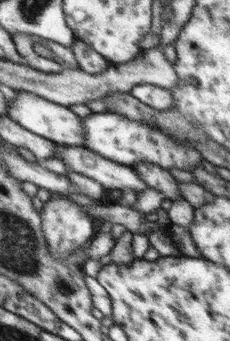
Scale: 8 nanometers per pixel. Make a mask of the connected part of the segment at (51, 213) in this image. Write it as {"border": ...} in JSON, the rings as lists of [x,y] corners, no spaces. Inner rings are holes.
{"border":[[[50,198],[40,214],[42,233],[54,258],[66,258],[87,245],[96,234],[84,207],[66,198]]]}

